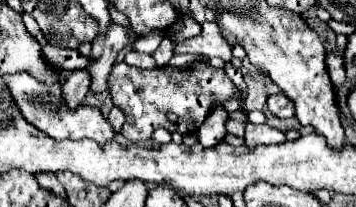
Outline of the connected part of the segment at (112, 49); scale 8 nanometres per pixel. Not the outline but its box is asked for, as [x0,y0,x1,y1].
[87,24,131,94]

